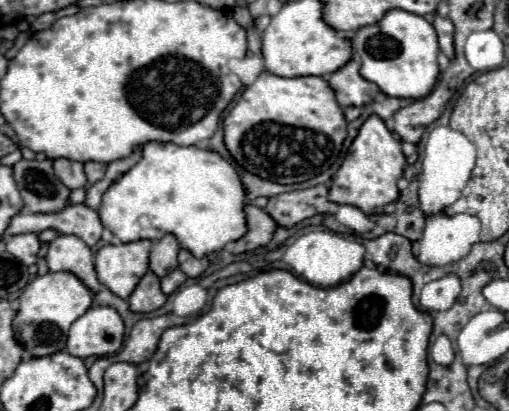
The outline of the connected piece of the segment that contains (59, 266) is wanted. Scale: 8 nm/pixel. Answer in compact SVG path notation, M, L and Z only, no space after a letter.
M60 234L48 244L46 262L52 272L74 272L92 292L98 290L98 276L94 270L92 250L78 238Z

